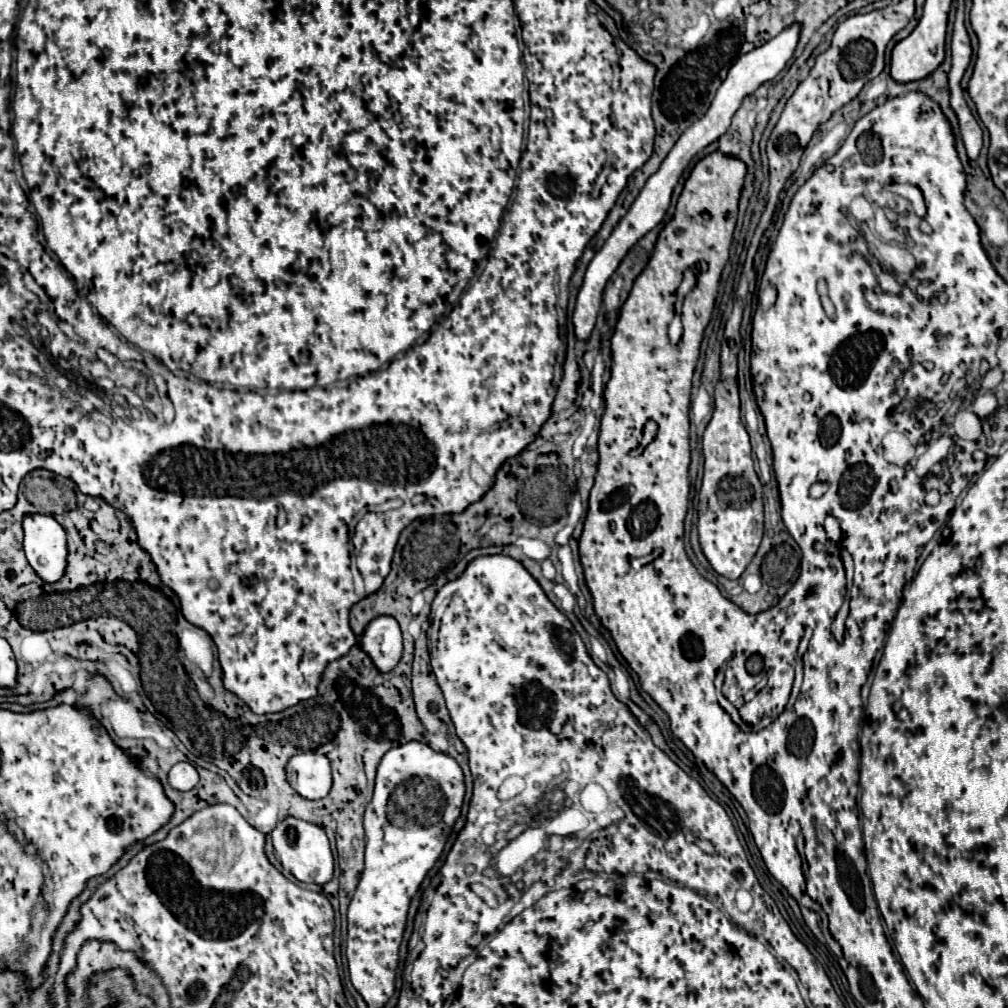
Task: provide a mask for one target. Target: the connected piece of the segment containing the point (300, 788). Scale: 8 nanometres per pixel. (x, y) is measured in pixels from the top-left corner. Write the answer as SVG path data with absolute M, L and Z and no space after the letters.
M301 753L287 763L289 785L305 799L323 799L331 791L331 767L325 755Z

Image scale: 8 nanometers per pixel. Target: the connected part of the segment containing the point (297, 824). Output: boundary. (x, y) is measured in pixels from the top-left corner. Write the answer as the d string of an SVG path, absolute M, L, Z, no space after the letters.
M287 817L273 829L271 839L273 839L273 847L275 847L275 853L281 861L281 865L287 871L291 871L299 881L317 883L317 885L325 885L331 881L333 855L331 855L331 847L329 847L329 839L321 827L295 819L295 817Z

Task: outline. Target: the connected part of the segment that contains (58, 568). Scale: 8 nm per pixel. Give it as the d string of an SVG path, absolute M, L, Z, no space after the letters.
M33 514L23 518L23 549L29 565L43 581L55 583L67 567L67 541L63 527L51 516Z

